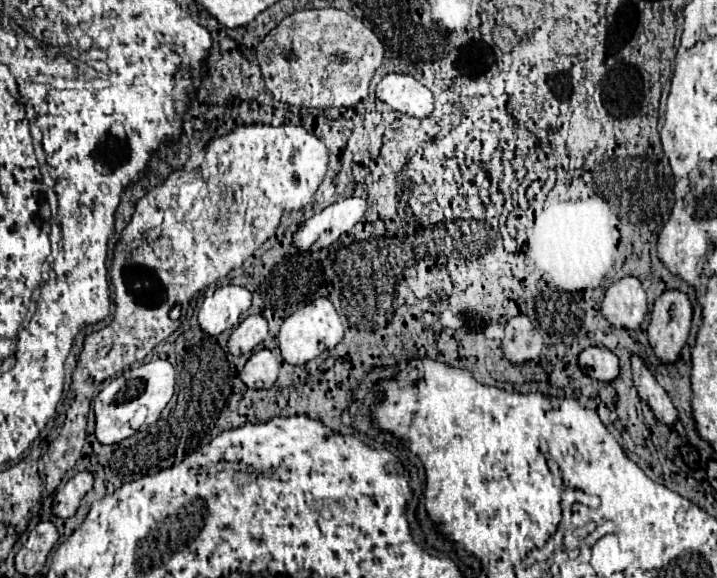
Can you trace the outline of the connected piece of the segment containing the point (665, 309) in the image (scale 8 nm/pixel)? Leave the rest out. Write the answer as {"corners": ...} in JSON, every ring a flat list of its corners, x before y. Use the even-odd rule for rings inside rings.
{"corners":[[668,290,656,298,652,308,652,320,648,326,650,346,660,362,674,362,688,338,692,322,692,306,686,294],[674,306,674,316,670,308]]}

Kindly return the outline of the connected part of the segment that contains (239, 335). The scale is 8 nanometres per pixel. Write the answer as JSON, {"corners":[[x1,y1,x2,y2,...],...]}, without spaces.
{"corners":[[248,316,228,338,228,350,234,356,250,354,268,336,268,324,262,316]]}

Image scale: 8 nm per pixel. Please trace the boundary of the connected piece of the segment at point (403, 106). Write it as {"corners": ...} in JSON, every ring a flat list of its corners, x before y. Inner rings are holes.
{"corners":[[386,74,376,86,376,98,402,114,416,118,428,116,434,108,432,92,410,74]]}

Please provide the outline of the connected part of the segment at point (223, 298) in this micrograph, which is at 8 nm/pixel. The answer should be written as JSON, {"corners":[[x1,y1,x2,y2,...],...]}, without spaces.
{"corners":[[242,286,218,288,214,294,206,296,198,312,200,328,210,336,218,336,224,330,238,326,240,314,250,308,250,300,250,292]]}

